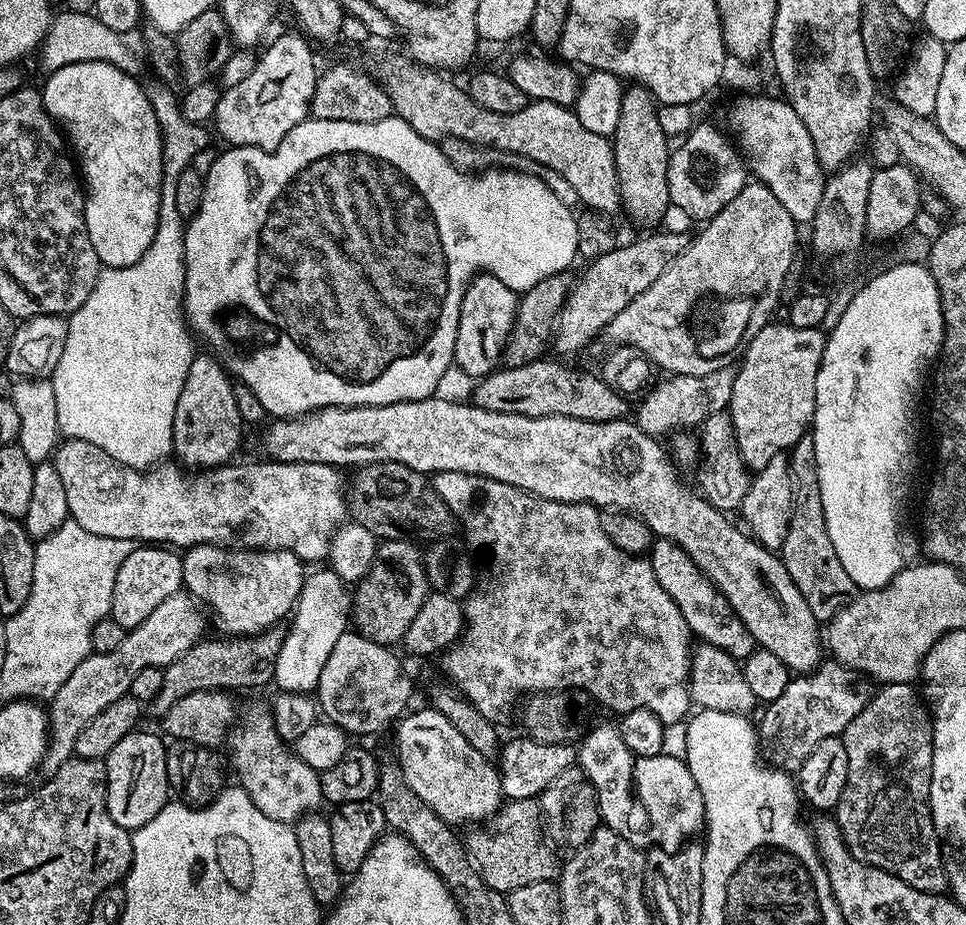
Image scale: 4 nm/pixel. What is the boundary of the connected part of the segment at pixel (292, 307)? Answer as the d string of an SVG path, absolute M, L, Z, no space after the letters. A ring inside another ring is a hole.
M391 115L382 118L378 122L334 122L333 120L318 120L315 118L306 118L276 148L265 150L263 148L237 148L228 146L223 149L225 152L221 156L217 155L214 160L215 167L220 167L220 228L212 224L207 228L204 224L199 224L199 219L192 218L187 221L184 230L184 301L182 303L182 312L186 317L186 324L197 337L201 336L212 348L220 351L218 360L220 364L239 383L247 386L258 398L267 415L272 418L291 418L294 416L303 416L309 412L315 412L317 408L361 408L367 404L397 404L407 400L424 400L437 391L440 379L444 376L448 364L453 363L452 351L456 345L456 335L458 334L458 318L460 317L460 303L462 298L468 292L468 284L473 276L477 275L478 270L481 273L493 276L496 280L501 280L508 289L516 294L527 293L529 288L534 288L542 278L550 278L559 272L569 271L573 266L572 259L577 259L578 246L578 226L577 217L571 211L565 209L563 204L556 201L552 191L543 182L539 175L527 176L524 172L511 172L504 168L501 172L484 172L481 176L467 176L467 171L455 168L452 163L444 156L443 147L437 141L422 138L418 130L410 126L401 116Z

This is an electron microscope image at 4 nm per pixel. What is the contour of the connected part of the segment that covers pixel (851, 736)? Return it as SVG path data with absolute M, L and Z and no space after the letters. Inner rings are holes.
M912 684L877 687L866 707L844 727L848 773L834 819L854 858L897 876L914 890L940 894L946 888L944 857L928 813L932 722L921 693L914 689Z

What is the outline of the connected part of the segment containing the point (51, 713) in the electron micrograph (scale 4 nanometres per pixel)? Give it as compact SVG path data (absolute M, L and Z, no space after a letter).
M187 591L170 594L170 598L159 604L144 621L138 622L138 626L127 629L122 642L118 642L114 650L93 652L87 656L78 670L74 670L74 674L62 682L58 694L54 694L47 705L49 742L42 764L56 764L60 768L73 759L75 742L81 730L110 703L128 695L130 682L138 670L165 669L179 656L186 654L186 650L199 644L205 635L204 620L199 610L197 601Z

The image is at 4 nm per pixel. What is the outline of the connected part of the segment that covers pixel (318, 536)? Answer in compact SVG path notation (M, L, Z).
M65 439L63 443L55 449L54 467L62 480L62 490L66 492L68 515L75 524L82 526L82 530L102 534L102 538L126 538L152 546L171 546L176 550L187 550L195 544L239 545L244 550L277 548L293 552L302 562L323 561L327 557L333 533L346 520L346 488L344 492L341 473L330 464L232 462L192 475L179 467L126 468L98 450L98 446L90 446L90 442Z

